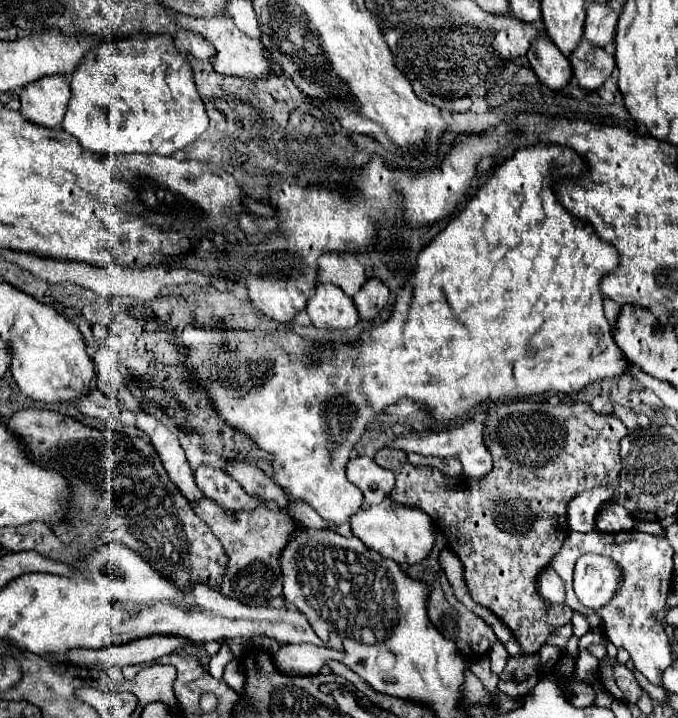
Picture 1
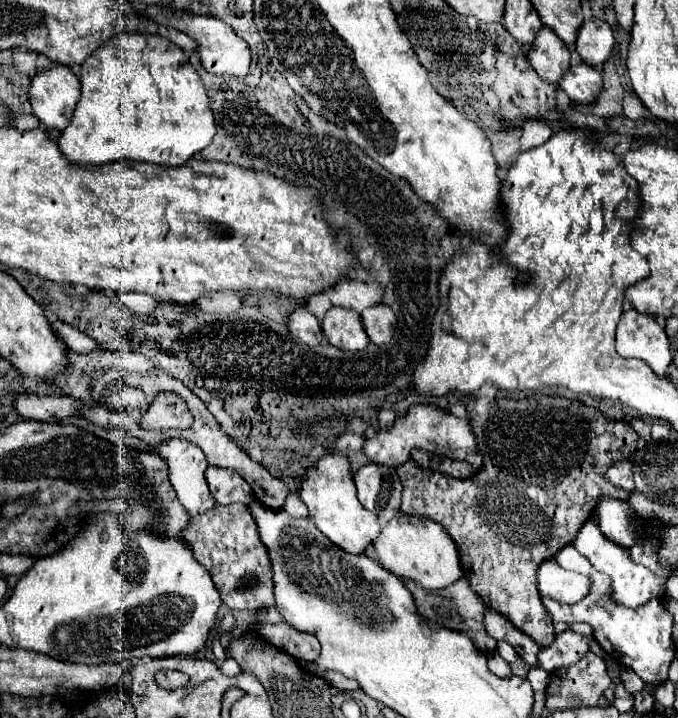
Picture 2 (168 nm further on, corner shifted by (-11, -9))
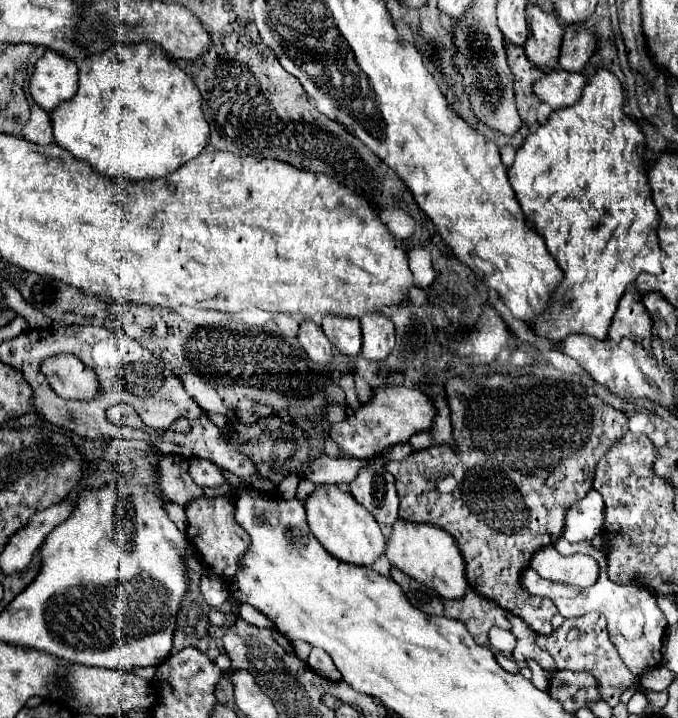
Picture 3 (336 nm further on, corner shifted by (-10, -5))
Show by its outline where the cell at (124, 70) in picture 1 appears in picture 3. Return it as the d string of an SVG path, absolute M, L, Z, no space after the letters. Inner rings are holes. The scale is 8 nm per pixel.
M155 42L119 44L103 54L87 56L79 64L77 94L49 112L55 144L73 158L87 162L97 174L121 176L129 180L163 178L187 160L195 158L209 142L209 126L203 118L199 90L191 76L173 64Z

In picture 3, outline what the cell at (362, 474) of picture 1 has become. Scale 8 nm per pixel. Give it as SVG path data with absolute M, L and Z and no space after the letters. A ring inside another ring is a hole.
M385 458L371 460L349 484L349 492L381 526L393 526L397 520L399 496L395 492L395 478L385 470L385 464Z

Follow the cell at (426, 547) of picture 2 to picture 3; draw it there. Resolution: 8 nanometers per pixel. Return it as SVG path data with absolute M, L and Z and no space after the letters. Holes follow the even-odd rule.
M397 520L387 540L385 556L393 566L403 570L411 578L419 580L427 588L435 590L443 598L451 598L451 600L463 598L465 590L469 588L467 576L465 576L465 562L457 548L457 542L451 538L451 534L447 534L445 530L439 530L437 526L411 524L411 522Z

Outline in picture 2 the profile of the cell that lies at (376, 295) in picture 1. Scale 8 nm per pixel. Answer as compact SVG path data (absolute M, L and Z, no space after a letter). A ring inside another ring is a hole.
M380 302L362 312L362 324L372 344L388 344L394 336L396 314L388 304Z

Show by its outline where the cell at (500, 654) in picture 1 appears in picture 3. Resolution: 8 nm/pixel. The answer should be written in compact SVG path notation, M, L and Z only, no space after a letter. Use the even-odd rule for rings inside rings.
M491 628L489 632L489 646L499 652L513 652L515 648L515 636L503 628Z

